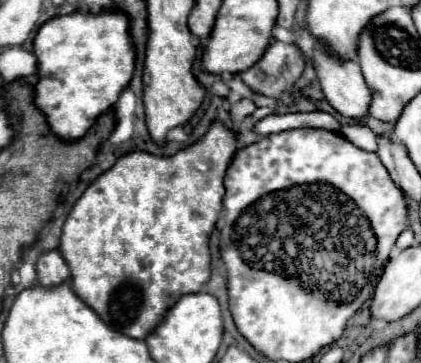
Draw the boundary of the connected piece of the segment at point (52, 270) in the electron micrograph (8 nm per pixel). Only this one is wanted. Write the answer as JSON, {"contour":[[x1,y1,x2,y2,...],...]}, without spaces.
{"contour":[[57,250,45,252,37,260,37,282,39,286,59,286,63,278,69,278,69,266]]}

